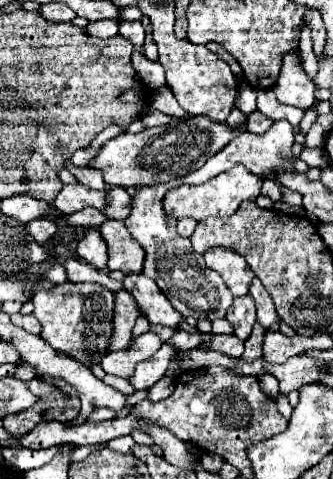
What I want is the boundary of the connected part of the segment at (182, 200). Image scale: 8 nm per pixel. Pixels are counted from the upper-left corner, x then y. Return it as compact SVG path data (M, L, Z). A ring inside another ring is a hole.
M236 165L230 171L224 171L202 185L196 185L196 187L180 185L170 189L164 197L164 213L174 219L192 217L196 221L204 221L206 217L234 215L242 201L256 199L260 195L260 187L262 187L262 179L258 175L252 175L252 171L248 171L244 165Z

